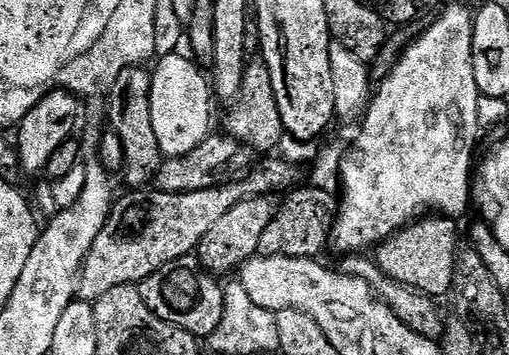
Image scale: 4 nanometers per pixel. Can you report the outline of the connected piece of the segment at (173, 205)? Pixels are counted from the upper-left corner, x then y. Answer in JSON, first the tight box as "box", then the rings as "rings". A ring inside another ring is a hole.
{"box":[77,156,299,303],"rings":[[[266,156],[239,182],[227,182],[200,192],[168,194],[157,190],[138,190],[114,204],[110,216],[93,241],[79,274],[77,297],[95,303],[111,288],[140,284],[172,260],[193,255],[200,240],[208,236],[212,224],[228,216],[236,204],[249,198],[265,198],[290,192],[299,185],[298,170],[278,156]]]}

